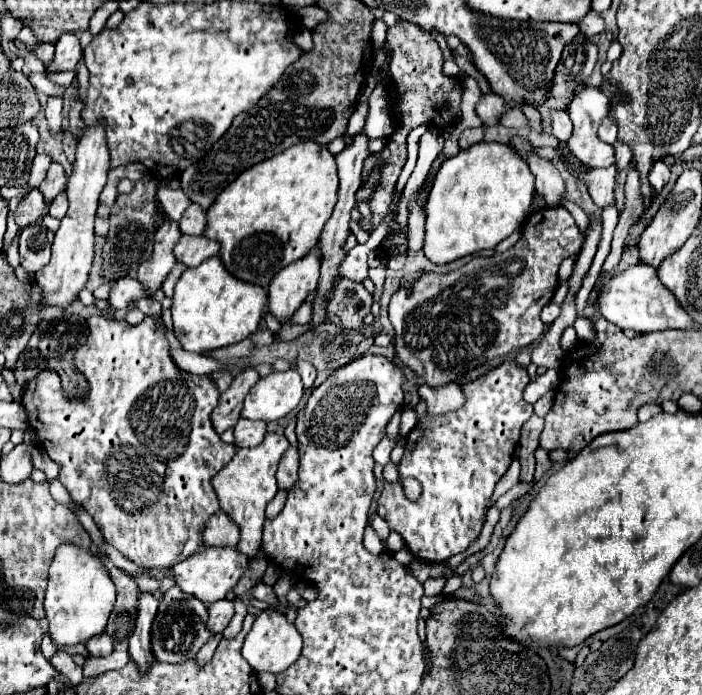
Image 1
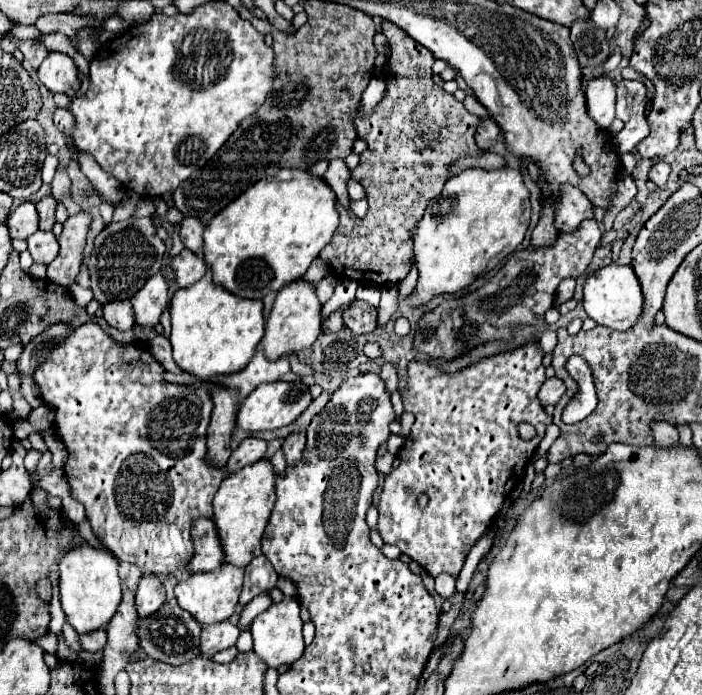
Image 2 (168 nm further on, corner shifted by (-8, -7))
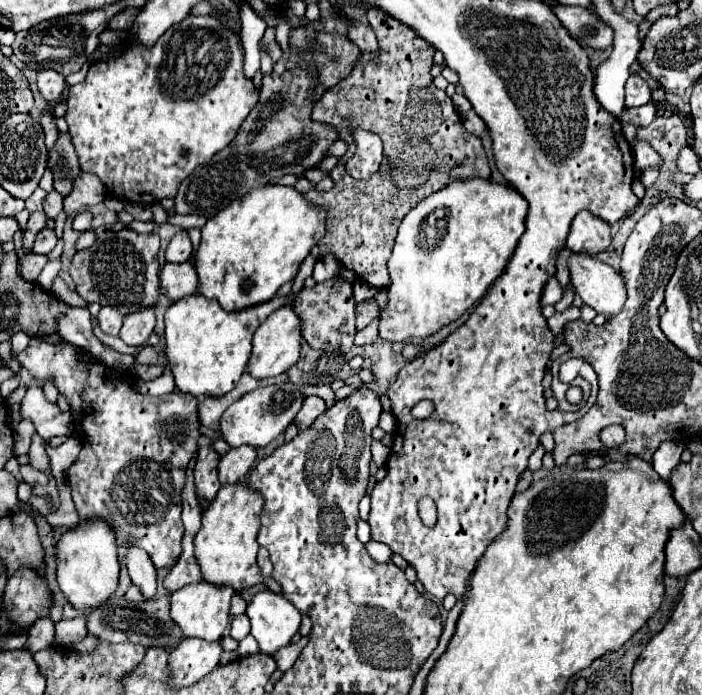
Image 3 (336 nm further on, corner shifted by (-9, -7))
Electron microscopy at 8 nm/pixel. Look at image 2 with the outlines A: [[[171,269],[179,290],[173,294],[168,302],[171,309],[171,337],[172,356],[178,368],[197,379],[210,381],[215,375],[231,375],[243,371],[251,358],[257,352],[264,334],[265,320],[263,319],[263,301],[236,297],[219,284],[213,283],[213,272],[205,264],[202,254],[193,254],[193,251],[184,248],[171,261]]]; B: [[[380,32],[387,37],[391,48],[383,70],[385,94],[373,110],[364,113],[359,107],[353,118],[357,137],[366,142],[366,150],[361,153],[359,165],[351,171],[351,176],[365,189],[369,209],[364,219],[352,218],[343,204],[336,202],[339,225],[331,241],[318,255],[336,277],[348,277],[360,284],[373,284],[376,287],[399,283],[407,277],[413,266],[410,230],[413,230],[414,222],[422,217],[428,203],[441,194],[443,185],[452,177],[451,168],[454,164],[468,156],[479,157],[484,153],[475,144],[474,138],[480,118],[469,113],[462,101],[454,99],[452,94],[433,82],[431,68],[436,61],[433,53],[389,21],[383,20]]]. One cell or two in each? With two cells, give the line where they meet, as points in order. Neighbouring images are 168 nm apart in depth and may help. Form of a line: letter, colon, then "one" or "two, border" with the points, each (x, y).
A: two, border (208, 268), (201, 278), (189, 286), (179, 288)
B: one

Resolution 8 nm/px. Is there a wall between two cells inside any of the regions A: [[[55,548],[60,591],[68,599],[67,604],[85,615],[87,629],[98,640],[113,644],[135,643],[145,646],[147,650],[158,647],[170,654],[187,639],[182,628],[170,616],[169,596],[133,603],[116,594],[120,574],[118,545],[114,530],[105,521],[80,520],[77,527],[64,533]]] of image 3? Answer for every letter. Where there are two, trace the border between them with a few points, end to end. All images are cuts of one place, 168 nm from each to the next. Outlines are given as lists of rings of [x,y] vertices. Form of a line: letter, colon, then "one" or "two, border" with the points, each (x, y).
A: two, border (115, 593), (100, 605), (85, 615)

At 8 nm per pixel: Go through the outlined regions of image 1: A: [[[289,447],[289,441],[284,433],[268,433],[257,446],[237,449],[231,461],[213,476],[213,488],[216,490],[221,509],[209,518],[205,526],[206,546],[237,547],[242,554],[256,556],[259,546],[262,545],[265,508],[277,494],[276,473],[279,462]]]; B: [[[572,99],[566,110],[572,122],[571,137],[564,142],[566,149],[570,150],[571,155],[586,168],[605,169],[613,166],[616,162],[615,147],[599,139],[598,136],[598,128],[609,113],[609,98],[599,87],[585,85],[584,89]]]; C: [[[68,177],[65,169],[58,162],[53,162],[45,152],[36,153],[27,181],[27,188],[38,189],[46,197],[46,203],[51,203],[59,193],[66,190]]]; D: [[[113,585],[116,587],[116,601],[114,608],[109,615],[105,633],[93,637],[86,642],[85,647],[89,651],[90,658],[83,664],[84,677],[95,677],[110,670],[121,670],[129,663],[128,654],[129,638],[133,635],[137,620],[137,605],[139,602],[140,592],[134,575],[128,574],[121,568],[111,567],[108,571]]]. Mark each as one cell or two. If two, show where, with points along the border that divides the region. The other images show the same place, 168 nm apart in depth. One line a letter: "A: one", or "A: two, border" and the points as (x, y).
A: two, border (221, 509), (239, 527), (240, 538), (236, 546)
B: one
C: two, border (53, 162), (47, 169), (38, 188)
D: two, border (105, 633), (113, 642), (114, 647), (111, 653), (107, 656), (90, 657)

